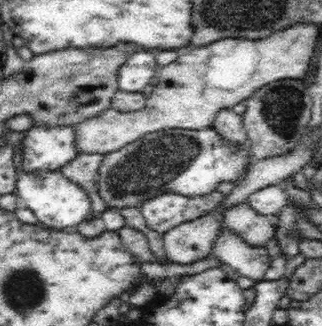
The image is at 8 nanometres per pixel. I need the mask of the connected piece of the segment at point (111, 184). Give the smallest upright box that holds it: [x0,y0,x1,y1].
[96,127,255,210]

